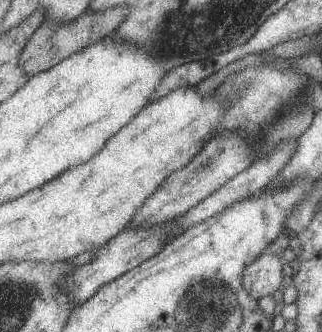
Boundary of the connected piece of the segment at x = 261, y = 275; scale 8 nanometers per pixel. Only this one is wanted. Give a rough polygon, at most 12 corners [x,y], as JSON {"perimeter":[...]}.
{"perimeter":[[269,251],[242,270],[242,288],[258,301],[282,289],[284,260]]}

